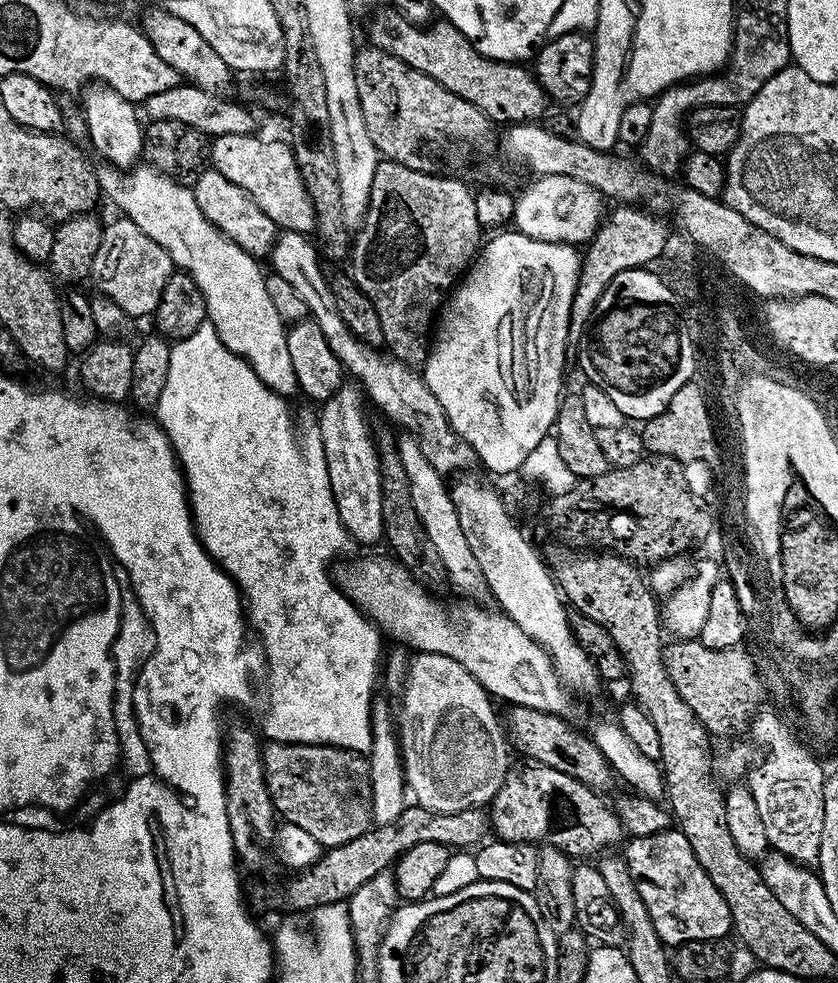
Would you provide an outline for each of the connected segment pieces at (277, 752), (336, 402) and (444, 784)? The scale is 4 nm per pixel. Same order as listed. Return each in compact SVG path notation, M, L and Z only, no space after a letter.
M268 740L263 745L264 753L264 777L266 778L266 790L270 790L270 798L276 807L276 815L285 824L293 824L299 829L306 830L311 837L316 838L324 850L337 848L346 842L354 842L362 834L366 834L373 827L372 820L372 792L371 792L371 766L368 764L368 756L351 752L345 748L336 748L332 744L287 744L277 740Z
M343 383L334 395L323 401L318 418L318 440L323 446L331 492L344 528L355 543L374 544L380 542L384 534L380 459L371 427L368 428L364 416L363 391L350 384Z
M416 652L408 661L408 673L402 685L402 695L399 697L400 710L398 706L398 739L400 745L400 756L403 760L404 778L406 788L414 797L415 803L429 808L435 812L457 812L458 810L466 810L467 808L475 808L477 806L491 805L493 798L498 794L498 790L504 784L504 780L510 771L508 765L508 750L510 752L510 741L506 735L505 729L502 727L502 720L496 717L496 712L492 709L494 705L493 697L488 695L484 689L470 674L470 670L466 670L458 662L454 662L454 658L446 658L437 652Z

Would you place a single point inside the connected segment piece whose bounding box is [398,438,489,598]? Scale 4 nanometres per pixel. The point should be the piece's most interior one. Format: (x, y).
(433, 500)

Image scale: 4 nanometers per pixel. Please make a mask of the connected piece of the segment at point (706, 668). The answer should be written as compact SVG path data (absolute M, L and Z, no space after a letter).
M677 639L666 648L666 663L674 690L694 710L709 737L740 736L749 731L752 717L761 707L762 689L755 662L744 646L711 648L697 639Z

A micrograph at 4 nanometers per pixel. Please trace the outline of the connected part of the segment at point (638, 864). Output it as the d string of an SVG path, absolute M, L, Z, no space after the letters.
M669 830L634 836L627 842L628 849L623 850L622 857L629 866L634 886L638 886L642 902L646 903L654 928L666 946L674 948L686 941L725 939L731 933L730 906L698 864L690 842L686 842L681 832Z

